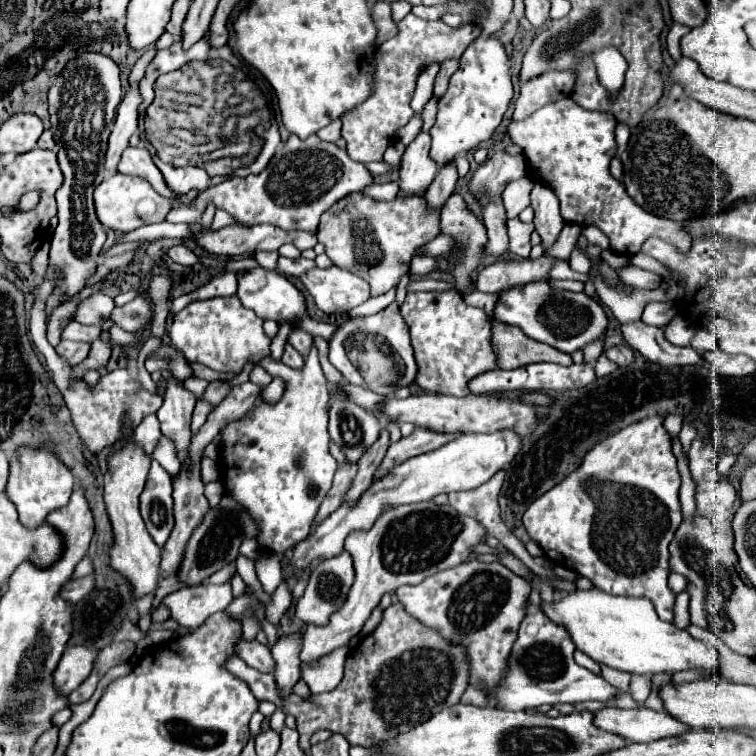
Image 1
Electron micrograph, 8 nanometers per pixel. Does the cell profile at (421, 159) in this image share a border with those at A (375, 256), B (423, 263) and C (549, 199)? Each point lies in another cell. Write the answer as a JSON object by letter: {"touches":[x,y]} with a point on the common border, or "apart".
{"A":{"touches":[410,196]},"B":"apart","C":"apart"}

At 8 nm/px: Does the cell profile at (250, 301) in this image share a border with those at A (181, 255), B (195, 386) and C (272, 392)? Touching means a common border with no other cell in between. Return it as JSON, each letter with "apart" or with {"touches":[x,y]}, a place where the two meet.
{"A":"apart","B":"apart","C":"apart"}

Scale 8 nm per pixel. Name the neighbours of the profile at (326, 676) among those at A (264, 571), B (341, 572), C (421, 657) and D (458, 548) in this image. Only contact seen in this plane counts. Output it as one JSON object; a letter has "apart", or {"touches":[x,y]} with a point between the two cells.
{"A":"apart","B":"apart","C":{"touches":[341,679]},"D":{"touches":[325,655]}}

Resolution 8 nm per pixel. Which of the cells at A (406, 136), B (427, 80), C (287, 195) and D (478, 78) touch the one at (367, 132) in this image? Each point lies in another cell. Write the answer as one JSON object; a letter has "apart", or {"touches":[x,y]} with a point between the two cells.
{"A":{"touches":[402,126]},"B":{"touches":[415,85]},"C":{"touches":[352,158]},"D":{"touches":[467,46]}}

